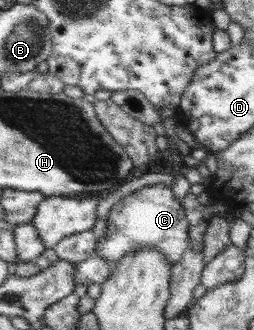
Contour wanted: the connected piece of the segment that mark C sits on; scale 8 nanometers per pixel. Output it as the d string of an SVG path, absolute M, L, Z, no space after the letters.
M170 184L145 186L121 198L107 215L107 236L98 243L97 254L103 256L112 268L118 265L127 253L145 248L155 248L164 253L172 267L182 262L183 255L191 247L189 242L189 221L185 217L185 207L181 205Z

